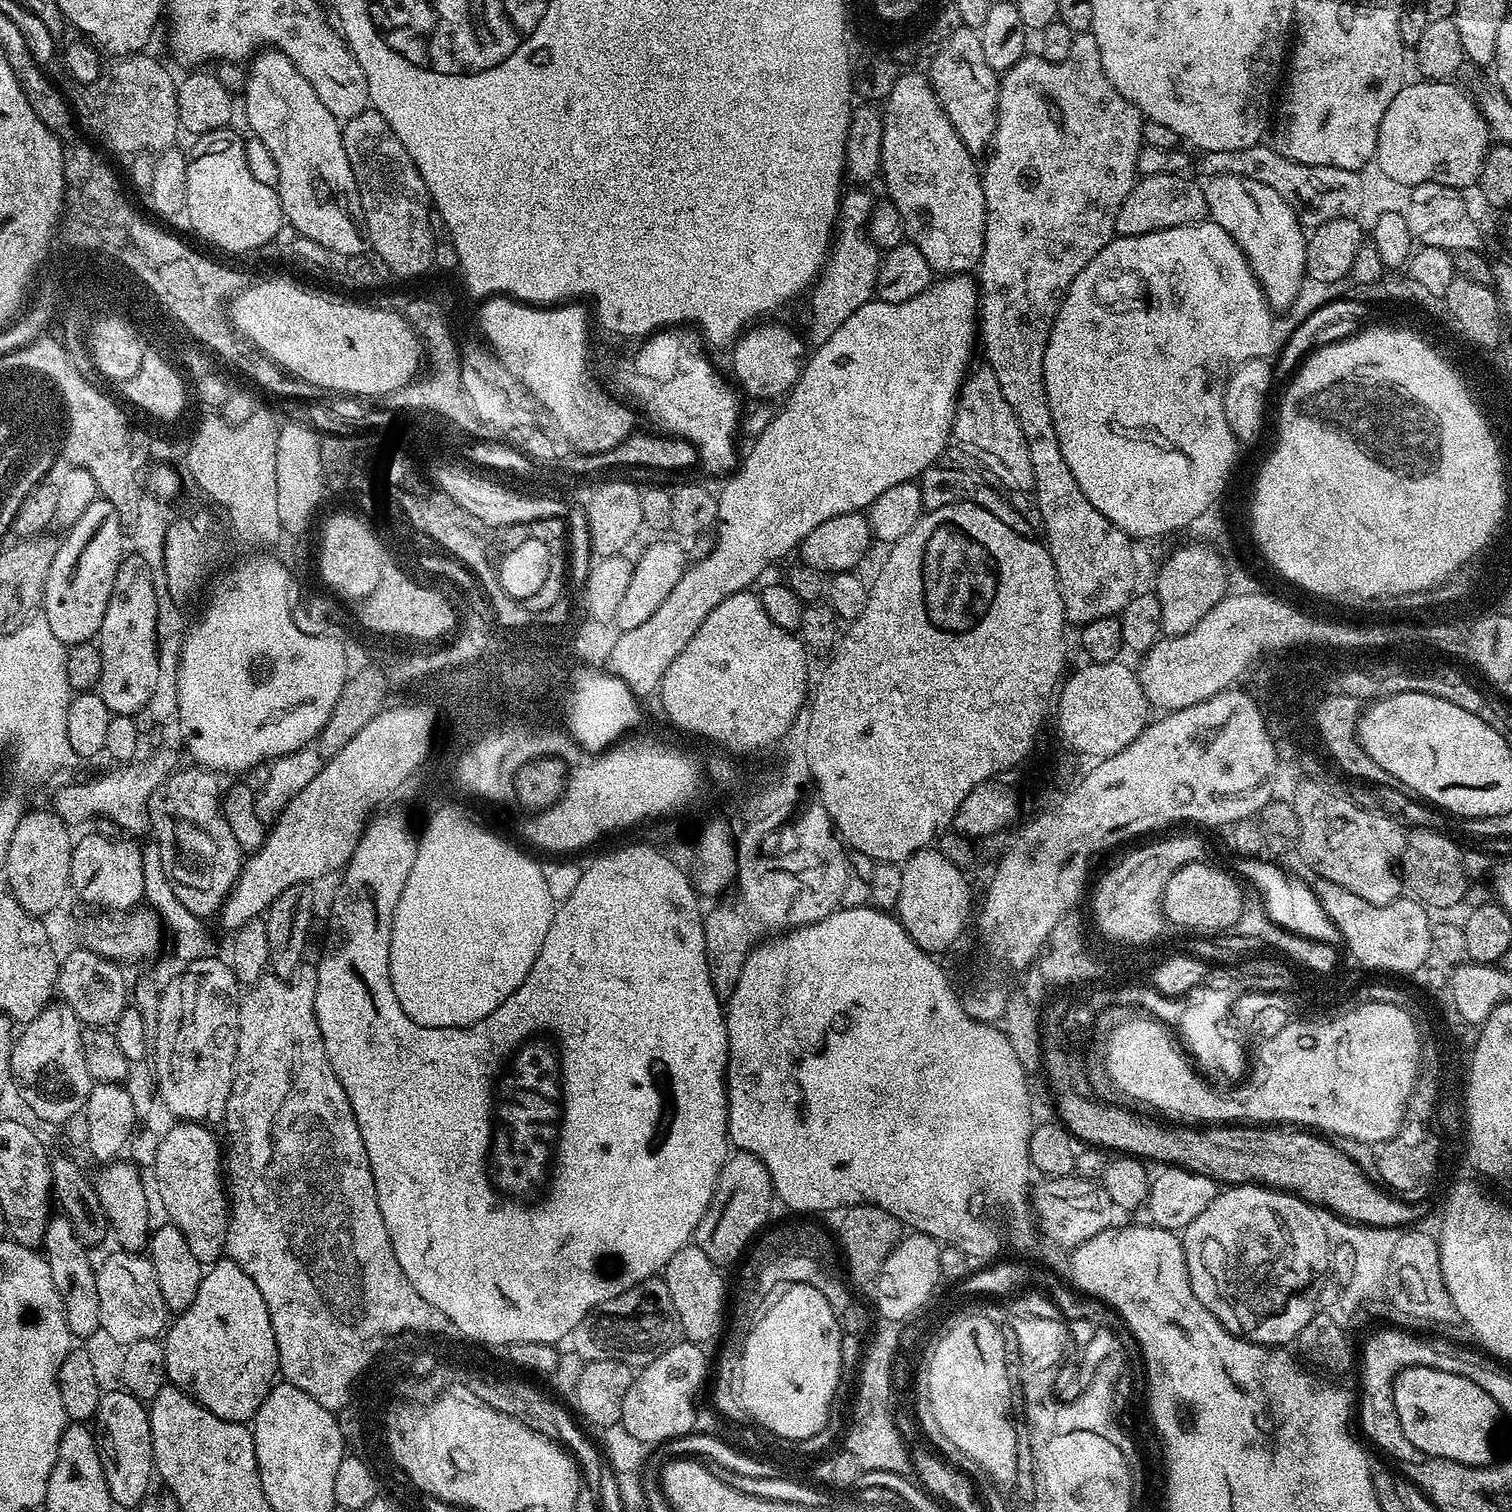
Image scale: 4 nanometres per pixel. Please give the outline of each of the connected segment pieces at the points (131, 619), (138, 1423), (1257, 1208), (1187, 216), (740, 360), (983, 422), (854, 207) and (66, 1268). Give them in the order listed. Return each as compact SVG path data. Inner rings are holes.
M125 555L118 566L118 574L114 574L114 590L110 590L106 618L102 618L98 637L102 658L98 691L114 716L134 716L153 703L152 695L162 675L157 626L158 598L155 597L150 568L141 555Z
M123 1390L105 1391L94 1417L94 1435L113 1505L135 1509L137 1504L149 1499L148 1487L154 1481L152 1435L145 1401Z
M1237 1184L1217 1191L1206 1210L1185 1226L1182 1243L1190 1286L1198 1302L1202 1302L1202 1306L1206 1306L1206 1310L1210 1310L1230 1334L1269 1346L1278 1346L1284 1341L1284 1262L1314 1262L1312 1258L1318 1256L1312 1254L1316 1252L1312 1250L1312 1238L1318 1240L1318 1236L1326 1238L1326 1235L1315 1212L1313 1205L1287 1192L1254 1184ZM1294 1242L1296 1256L1284 1256L1294 1250Z
M1154 174L1140 176L1136 185L1126 194L1122 210L1118 210L1116 236L1137 236L1156 232L1160 228L1177 228L1180 224L1199 224L1208 216L1204 189L1198 183L1187 180L1187 175Z
M762 322L740 334L731 347L732 370L743 388L758 400L783 397L791 391L800 377L808 352L805 341L786 326Z
M987 366L973 367L964 378L960 397L956 400L956 413L952 419L952 440L962 447L976 452L976 456L1012 492L1028 492L1034 489L1030 458L1026 450L1026 438L1022 438L1022 426L1010 410L1010 402L1002 395L1002 386L994 378L994 370Z
M854 186L841 195L839 214L837 216L837 236L813 285L810 298L810 330L807 341L813 346L826 342L838 327L862 306L873 299L875 295L877 272L880 269L881 251L870 240L866 233L866 223L870 221L870 214L876 203L871 189L864 186Z
M63 1214L53 1215L46 1226L42 1255L50 1266L50 1278L62 1298L68 1328L73 1337L92 1336L101 1331L98 1314L98 1282L94 1260L88 1257L89 1249L76 1236L74 1226Z

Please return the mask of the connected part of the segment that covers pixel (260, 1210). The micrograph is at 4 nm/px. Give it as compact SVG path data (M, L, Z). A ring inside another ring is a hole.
M302 963L291 979L265 974L257 984L251 985L243 993L240 1002L236 1073L232 1079L230 1098L226 1102L222 1121L222 1128L228 1131L226 1188L230 1193L230 1215L224 1250L227 1259L233 1260L235 1264L242 1266L242 1270L246 1270L246 1274L250 1274L254 1286L258 1286L258 1291L262 1294L262 1302L266 1302L266 1310L270 1310L270 1322L274 1326L274 1338L278 1346L279 1375L287 1383L298 1386L298 1390L310 1394L310 1398L314 1398L318 1406L336 1414L352 1399L361 1374L370 1366L371 1359L391 1333L406 1328L420 1328L424 1333L432 1334L442 1331L443 1328L447 1329L449 1323L442 1310L438 1310L438 1306L430 1306L430 1302L426 1302L426 1298L422 1298L422 1294L418 1294L418 1290L410 1286L410 1278L406 1278L402 1266L398 1264L398 1258L394 1256L394 1246L390 1246L390 1234L386 1234L386 1222L382 1222L382 1210L378 1210L378 1194L374 1190L370 1158L366 1158L366 1146L362 1142L350 1098L346 1098L346 1090L342 1090L342 1082L338 1082L330 1066L330 1058L326 1058L326 1046L322 1042L314 1010L316 970L311 963L308 964Z

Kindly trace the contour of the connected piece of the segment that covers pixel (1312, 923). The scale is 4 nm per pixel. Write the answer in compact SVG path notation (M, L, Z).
M1237 859L1235 871L1245 881L1248 879L1257 888L1254 889L1263 900L1269 918L1278 926L1295 935L1300 935L1302 938L1333 946L1339 945L1341 938L1338 926L1334 926L1334 918L1330 918L1330 914L1326 914L1326 910L1322 910L1322 902L1318 902L1315 887L1311 883L1307 884L1306 881L1299 880L1296 876L1291 876L1286 869L1279 868L1278 865L1271 864L1268 860L1260 859Z

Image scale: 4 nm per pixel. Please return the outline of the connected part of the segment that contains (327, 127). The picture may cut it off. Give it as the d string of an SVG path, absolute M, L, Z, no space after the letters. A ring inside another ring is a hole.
M266 50L248 66L246 94L242 98L244 112L252 120L251 127L270 146L270 154L274 154L274 185L282 202L285 221L293 233L310 238L325 247L338 248L349 256L365 255L369 247L364 244L364 235L368 233L364 227L362 202L358 194L358 186L354 182L354 174L350 174L350 162L346 162L346 153L342 150L340 137L340 120L326 109L318 94L293 66L278 51Z

